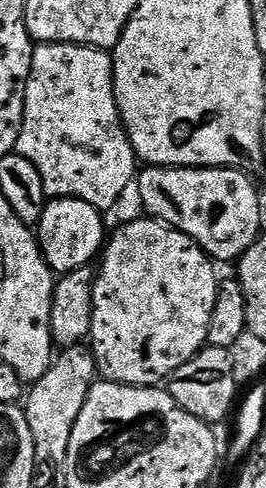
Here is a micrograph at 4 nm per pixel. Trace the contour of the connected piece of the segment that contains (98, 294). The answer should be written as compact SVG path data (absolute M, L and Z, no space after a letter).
M142 218L143 220L131 220L123 224L115 233L110 233L105 247L101 252L103 265L98 265L95 285L93 286L93 322L91 323L91 335L89 337L89 351L95 358L95 366L98 375L104 381L112 384L134 384L136 386L159 386L164 383L185 362L189 362L199 352L202 352L207 344L209 334L209 318L213 314L215 299L219 293L220 277L215 277L216 265L210 256L189 239L185 233L176 228L170 228L168 224L154 218Z

